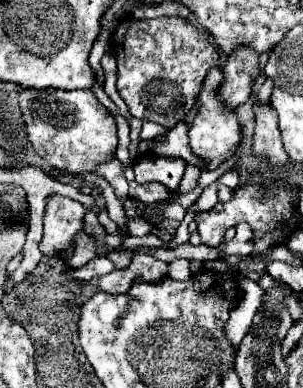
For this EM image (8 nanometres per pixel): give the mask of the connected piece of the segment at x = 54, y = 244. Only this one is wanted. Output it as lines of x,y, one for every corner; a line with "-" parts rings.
50,194
46,198
46,212
44,212
44,236
40,242
42,254
58,254
70,252
72,240
78,230
82,230
82,218
86,208
66,196

